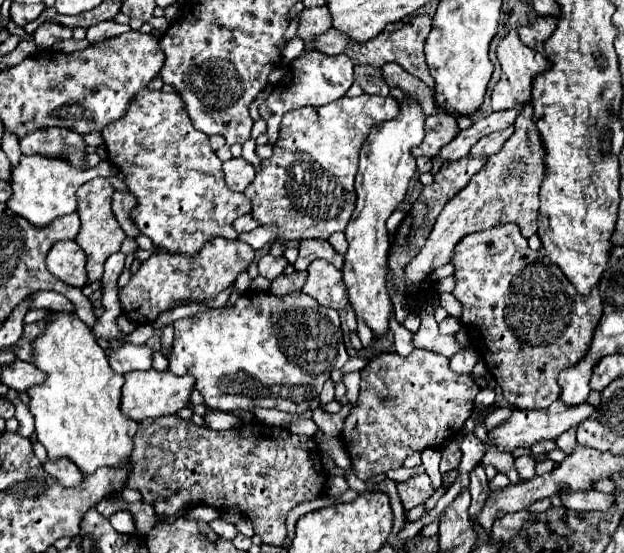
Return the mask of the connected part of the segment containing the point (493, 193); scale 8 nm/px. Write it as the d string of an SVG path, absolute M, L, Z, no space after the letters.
M531 104L521 108L513 128L515 132L503 144L503 148L497 154L489 156L483 170L479 170L471 178L471 182L445 204L433 226L433 232L427 238L427 244L405 268L407 282L419 282L427 272L451 262L455 244L471 232L481 232L507 222L517 224L525 238L531 238L537 232L539 186L547 174L547 166L545 166L545 146L541 142L541 134L533 120Z

